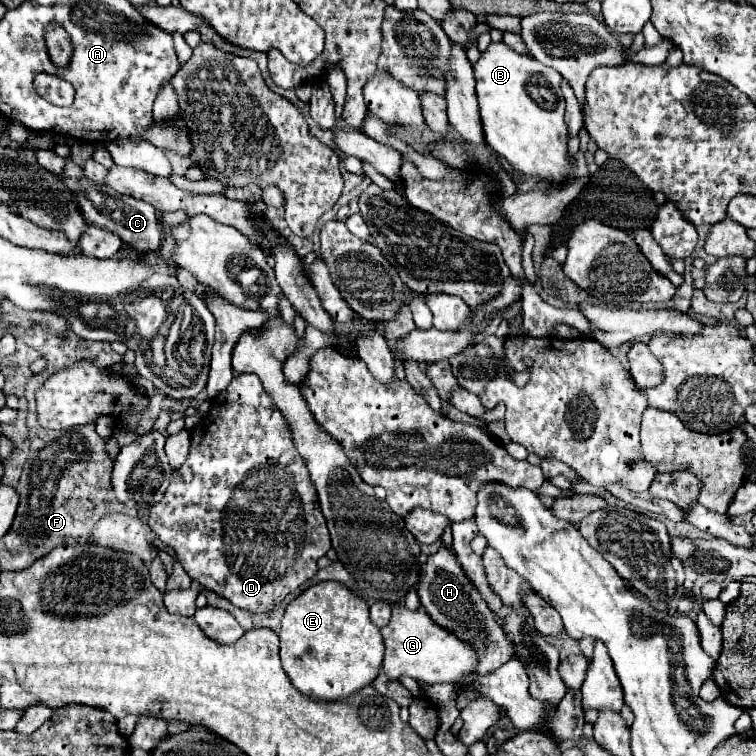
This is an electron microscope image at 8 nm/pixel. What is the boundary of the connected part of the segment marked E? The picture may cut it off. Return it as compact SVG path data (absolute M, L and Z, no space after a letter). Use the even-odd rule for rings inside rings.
M338 582L314 584L292 600L278 636L284 672L304 696L314 700L346 700L372 684L382 668L382 636L370 622L368 604Z

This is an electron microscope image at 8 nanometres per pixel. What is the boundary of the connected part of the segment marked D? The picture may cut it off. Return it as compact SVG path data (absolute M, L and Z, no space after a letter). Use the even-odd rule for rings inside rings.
M236 374L232 378L232 382L228 384L228 388L218 392L212 398L210 412L206 416L202 416L202 420L198 422L198 426L194 426L194 430L190 434L192 434L190 454L180 468L172 470L170 486L166 488L162 500L150 508L150 526L164 544L174 548L178 560L182 562L184 570L188 572L188 576L194 582L198 582L204 588L216 592L218 596L228 598L238 608L244 608L244 610L250 610L250 612L256 612L256 614L268 612L274 606L278 606L290 592L294 592L298 586L302 586L306 580L310 580L318 572L318 564L316 564L318 558L326 556L326 552L330 550L330 534L328 534L326 520L324 520L320 504L318 504L316 490L310 482L310 474L306 470L306 464L304 464L302 456L296 452L296 448L292 444L286 420L280 416L280 410L274 406L274 402L270 402L270 396L262 390L262 384L254 374ZM250 506L254 506L256 512L252 512Z

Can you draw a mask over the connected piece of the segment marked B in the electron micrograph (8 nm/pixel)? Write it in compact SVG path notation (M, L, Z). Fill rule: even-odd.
M504 42L490 44L488 50L480 56L478 64L474 66L476 76L476 92L480 102L480 118L484 126L484 138L488 146L508 160L508 164L520 172L524 178L540 178L552 188L564 186L572 172L576 170L574 156L568 154L568 126L564 122L564 98L560 92L560 80L562 76L548 66L542 66L530 56L522 56L514 52Z

